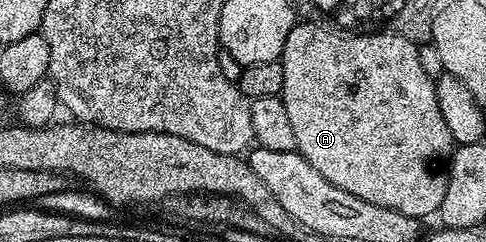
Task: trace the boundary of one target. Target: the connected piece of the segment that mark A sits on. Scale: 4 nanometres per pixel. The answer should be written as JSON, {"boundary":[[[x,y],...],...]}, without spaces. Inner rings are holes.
{"boundary":[[[294,22],[291,33],[287,33],[287,41],[283,45],[283,53],[279,60],[283,65],[283,89],[280,97],[283,105],[287,105],[287,114],[291,116],[291,125],[295,129],[296,151],[308,161],[311,169],[327,177],[327,181],[343,189],[343,193],[351,193],[363,201],[371,201],[371,205],[383,205],[383,209],[395,209],[395,213],[403,213],[407,217],[419,220],[424,220],[425,215],[436,216],[443,205],[443,193],[447,193],[447,168],[455,144],[443,121],[443,113],[439,113],[435,79],[427,75],[426,70],[422,68],[422,62],[419,61],[418,44],[390,33],[346,33],[332,26],[323,26],[320,22]]]}

